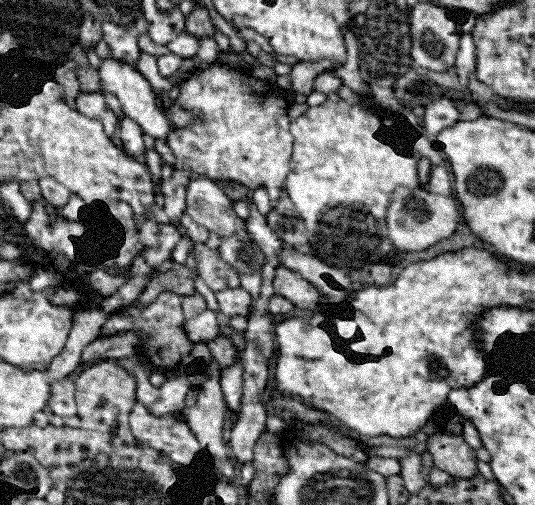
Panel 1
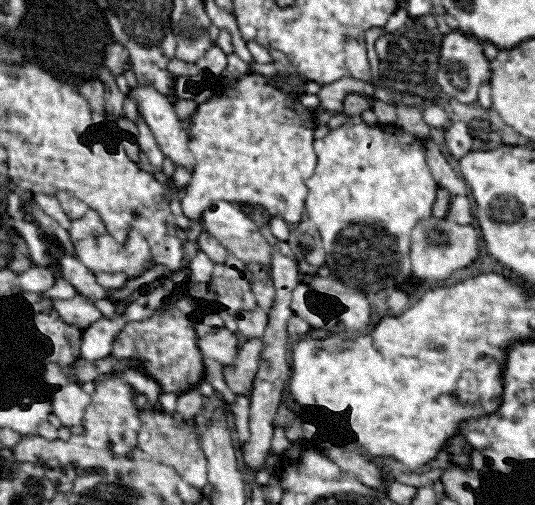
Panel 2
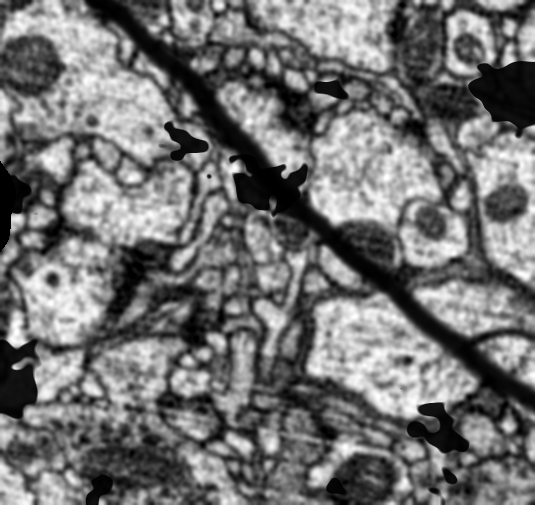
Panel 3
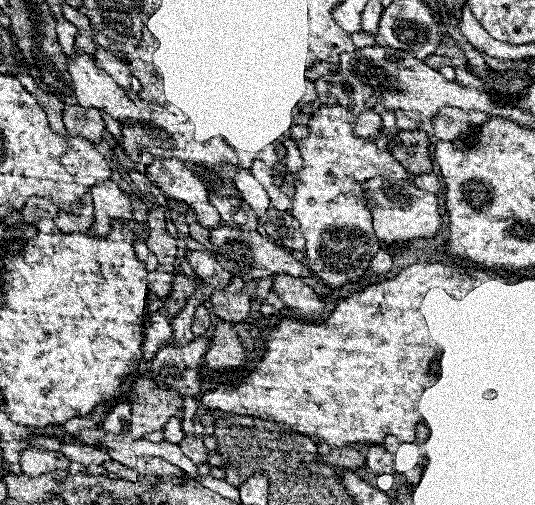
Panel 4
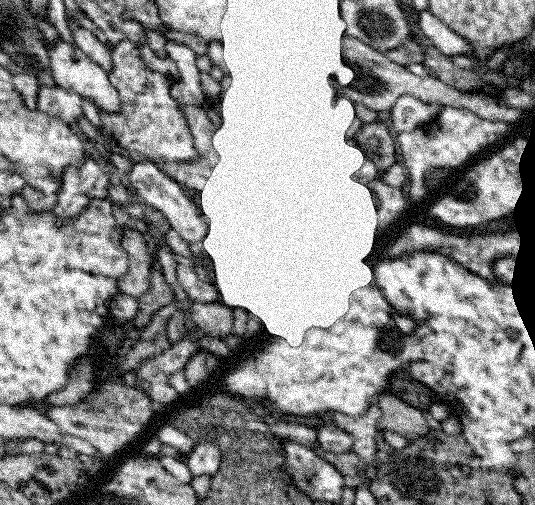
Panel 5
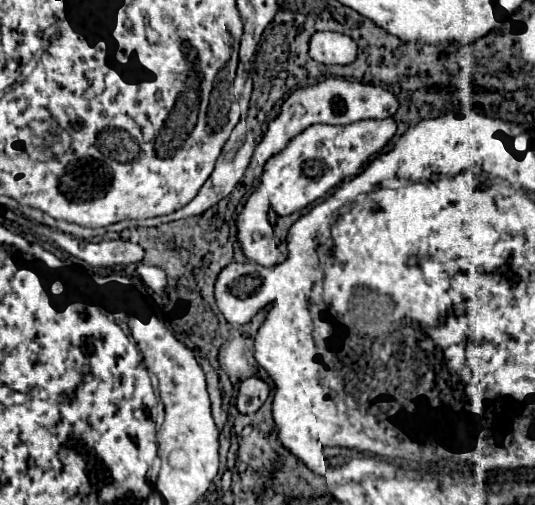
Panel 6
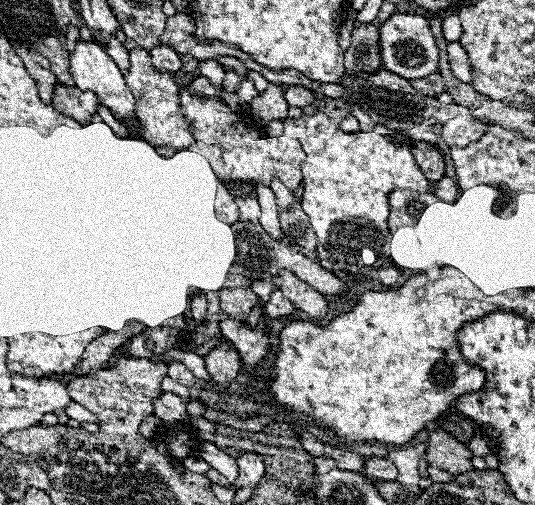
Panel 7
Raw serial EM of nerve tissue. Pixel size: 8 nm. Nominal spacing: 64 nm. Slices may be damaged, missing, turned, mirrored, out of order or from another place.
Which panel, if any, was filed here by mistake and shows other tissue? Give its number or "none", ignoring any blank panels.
6

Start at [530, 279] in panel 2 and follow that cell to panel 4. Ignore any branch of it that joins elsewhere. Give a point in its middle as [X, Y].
[517, 198]

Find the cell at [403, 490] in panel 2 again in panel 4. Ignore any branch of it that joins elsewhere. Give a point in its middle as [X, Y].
[379, 462]

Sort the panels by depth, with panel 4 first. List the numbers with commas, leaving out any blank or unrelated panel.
4, 5, 7, 3, 1, 2

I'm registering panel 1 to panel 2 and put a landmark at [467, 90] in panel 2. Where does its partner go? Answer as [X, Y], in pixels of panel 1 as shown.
[443, 63]

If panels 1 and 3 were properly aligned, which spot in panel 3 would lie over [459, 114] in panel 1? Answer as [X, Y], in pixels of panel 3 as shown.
[491, 127]

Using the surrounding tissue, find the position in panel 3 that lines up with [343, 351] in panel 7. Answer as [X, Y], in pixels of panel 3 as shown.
[375, 325]

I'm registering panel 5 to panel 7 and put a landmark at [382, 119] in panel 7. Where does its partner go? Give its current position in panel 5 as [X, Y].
[358, 97]

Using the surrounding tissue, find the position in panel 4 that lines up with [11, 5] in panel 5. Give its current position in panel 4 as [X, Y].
[38, 33]

